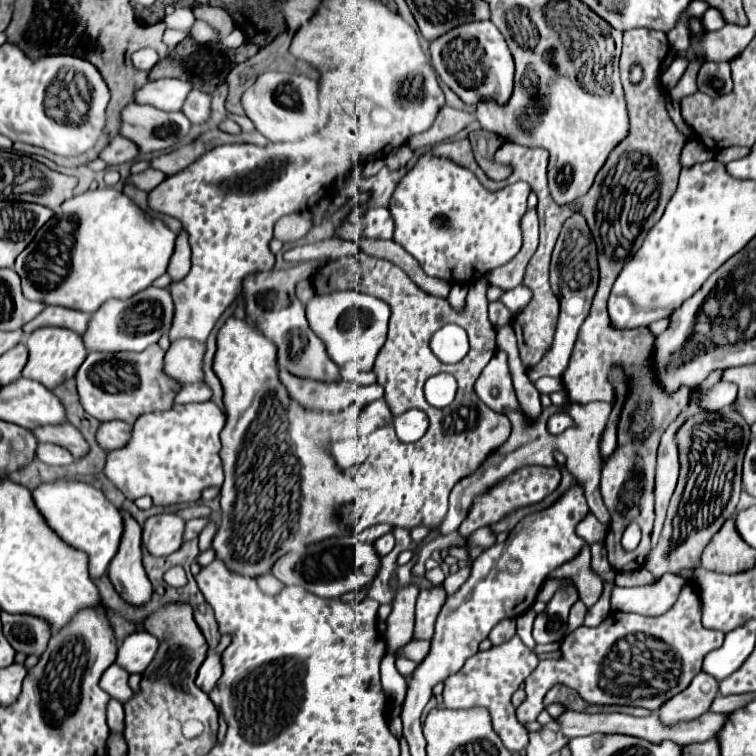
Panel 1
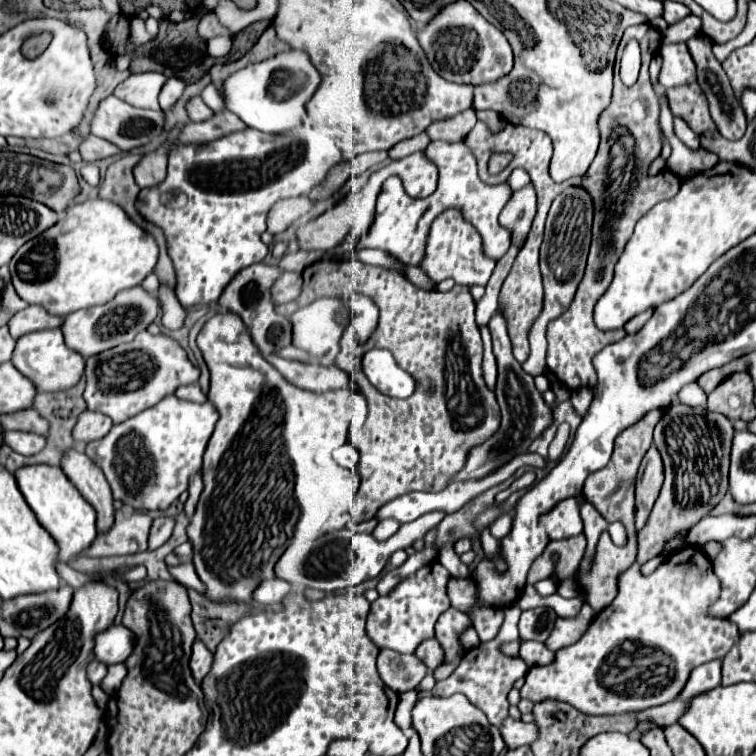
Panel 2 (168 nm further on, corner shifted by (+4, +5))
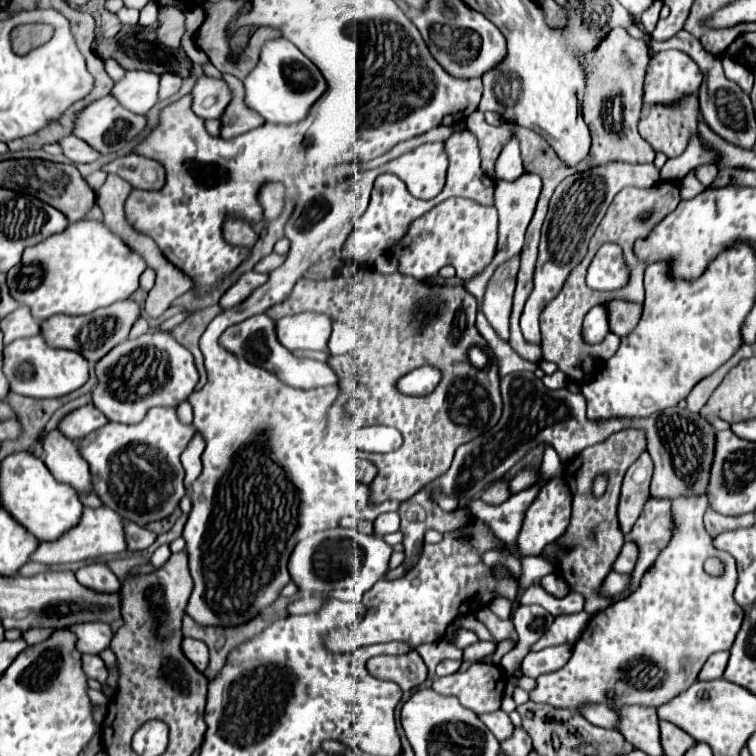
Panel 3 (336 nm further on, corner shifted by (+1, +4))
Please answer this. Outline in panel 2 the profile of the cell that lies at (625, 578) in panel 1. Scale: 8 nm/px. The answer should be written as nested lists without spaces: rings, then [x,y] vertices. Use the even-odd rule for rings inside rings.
[[[682,549],[670,555],[652,575],[642,575],[640,565],[632,565],[618,575],[616,599],[612,601],[612,605],[608,605],[594,617],[586,633],[574,645],[556,651],[558,657],[554,657],[552,663],[528,669],[526,683],[520,689],[520,697],[530,699],[534,703],[544,699],[566,701],[586,715],[644,711],[676,699],[694,667],[712,659],[722,659],[736,643],[738,633],[734,625],[730,625],[730,621],[712,619],[704,615],[704,607],[710,605],[710,601],[714,601],[718,593],[716,583],[718,579],[714,577],[712,563],[700,549]],[[626,641],[630,641],[628,655],[626,649],[622,655],[622,643],[626,645]]]

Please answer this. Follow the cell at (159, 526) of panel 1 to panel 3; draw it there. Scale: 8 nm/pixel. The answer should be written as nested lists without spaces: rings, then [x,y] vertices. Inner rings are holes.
[[[107,506],[101,508],[85,508],[81,514],[81,520],[69,528],[61,538],[55,542],[39,542],[35,552],[29,556],[31,562],[41,564],[67,564],[67,562],[81,562],[93,556],[103,554],[119,554],[125,550],[125,534],[123,534],[123,520],[119,514],[109,510]]]

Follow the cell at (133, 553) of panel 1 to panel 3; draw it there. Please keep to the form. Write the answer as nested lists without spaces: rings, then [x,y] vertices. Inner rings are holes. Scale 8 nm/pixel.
[[[59,430],[41,432],[39,438],[43,444],[43,462],[49,472],[77,492],[91,492],[91,474],[89,466],[83,462],[77,444],[65,438]]]

